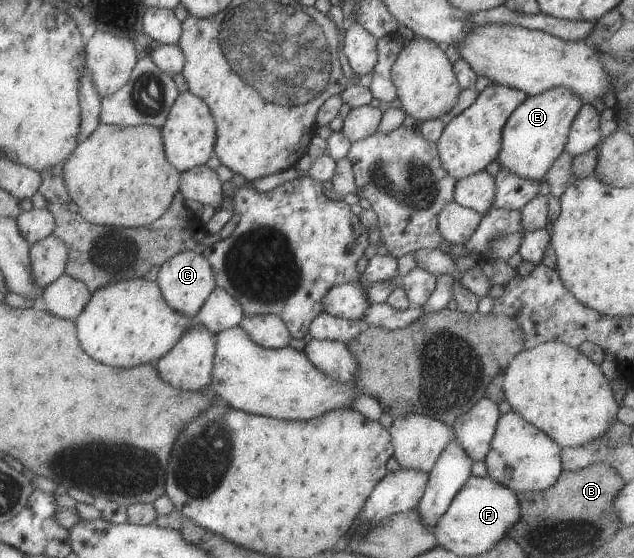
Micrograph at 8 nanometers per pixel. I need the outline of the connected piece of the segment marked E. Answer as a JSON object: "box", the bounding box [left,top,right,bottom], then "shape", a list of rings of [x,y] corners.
{"box":[497,87,583,180],"shape":[[[552,87],[548,88],[548,90],[543,90],[540,94],[527,96],[511,112],[510,118],[503,127],[501,150],[497,156],[500,168],[504,167],[506,170],[530,180],[542,180],[544,173],[550,168],[552,162],[564,151],[570,125],[582,105],[583,100],[575,92],[569,91],[569,88],[566,87]]]}

